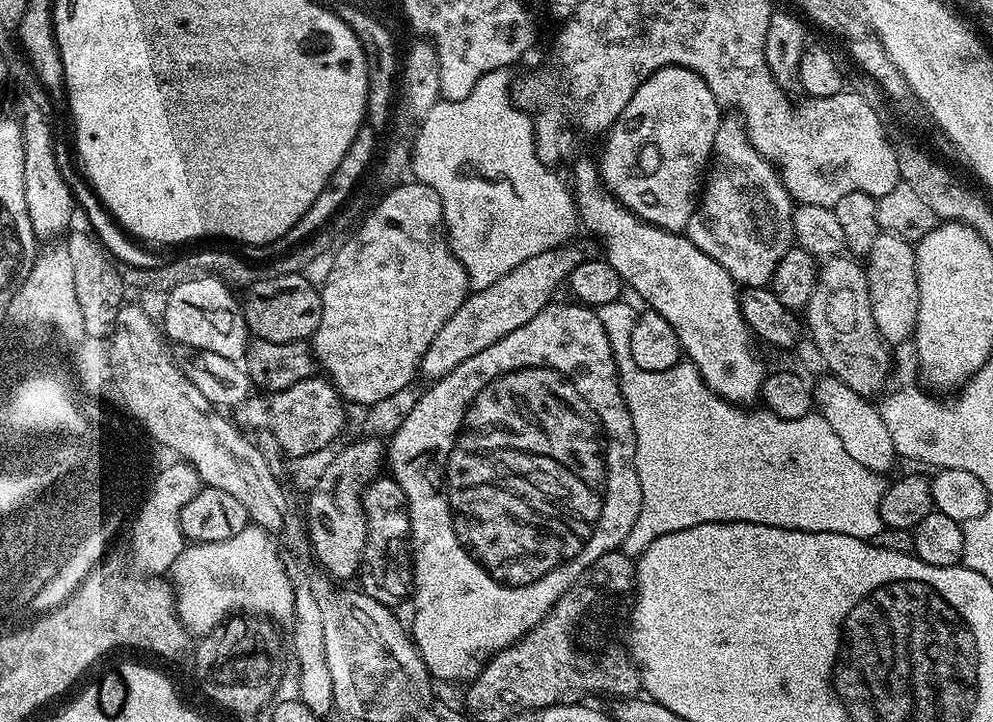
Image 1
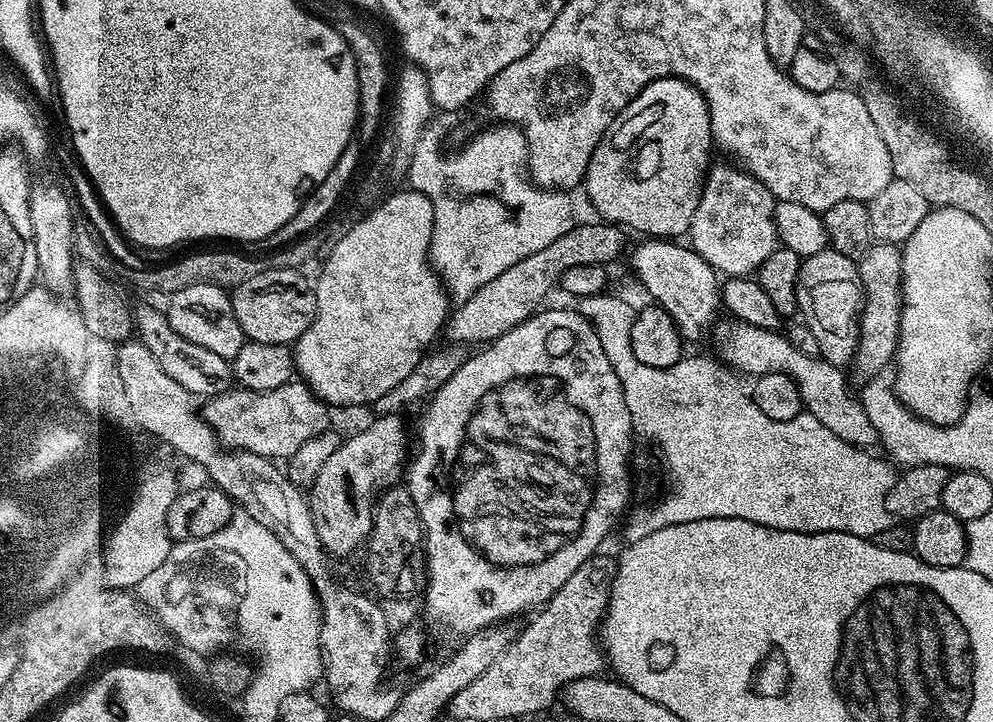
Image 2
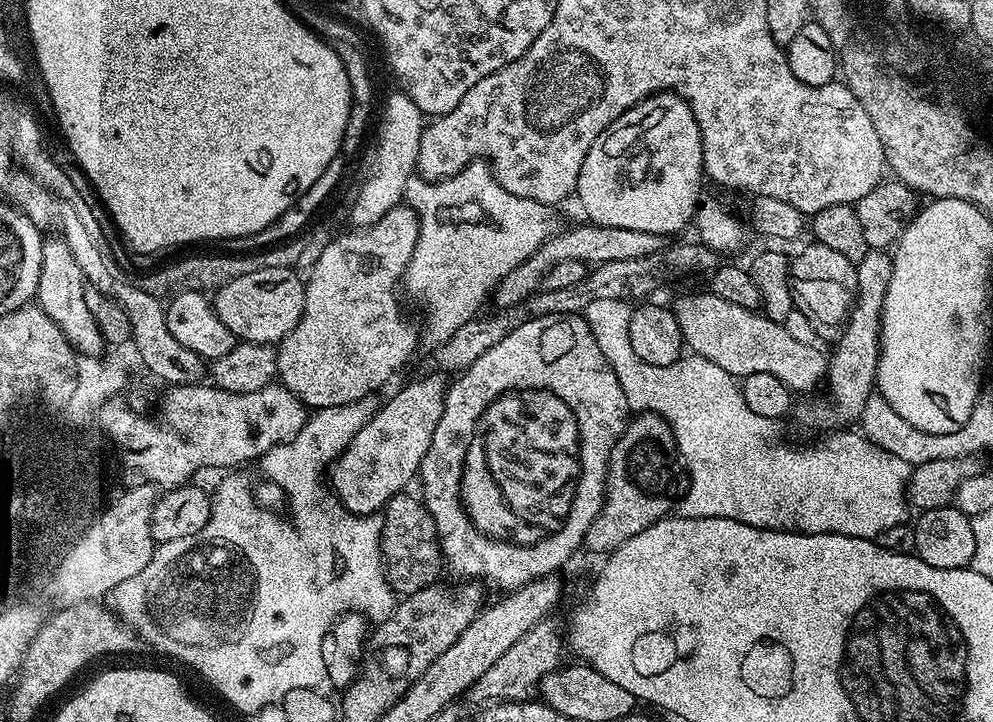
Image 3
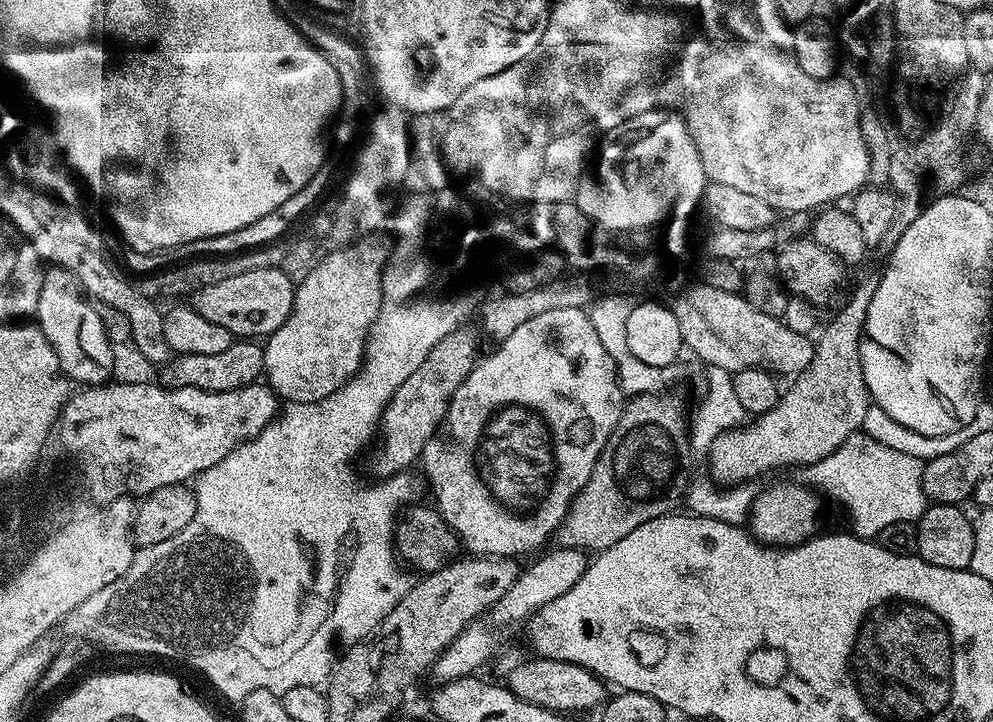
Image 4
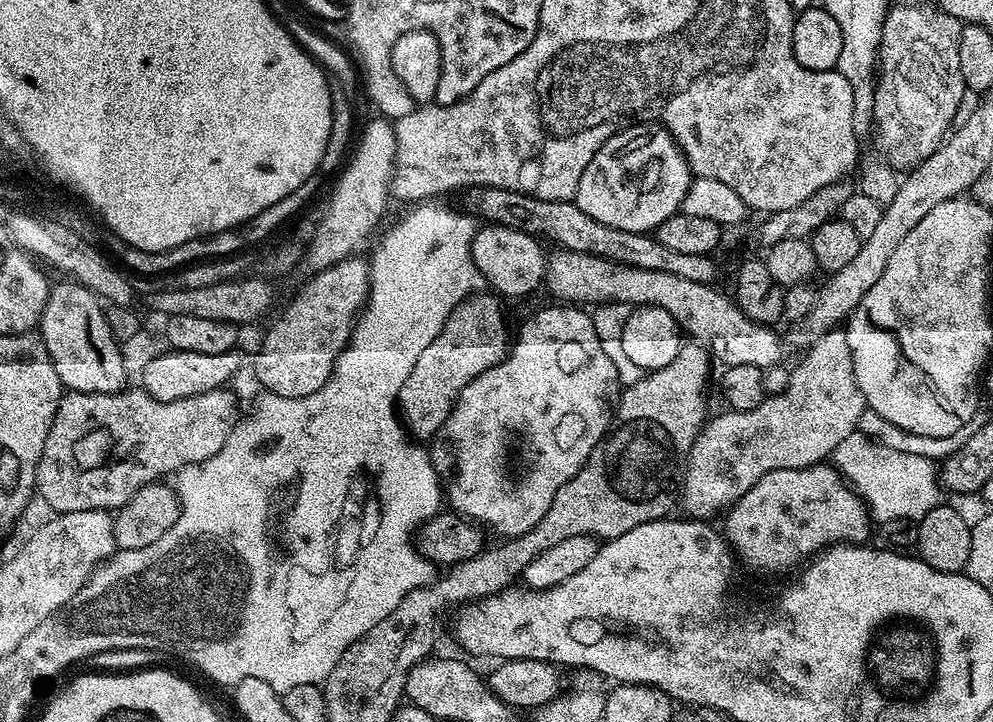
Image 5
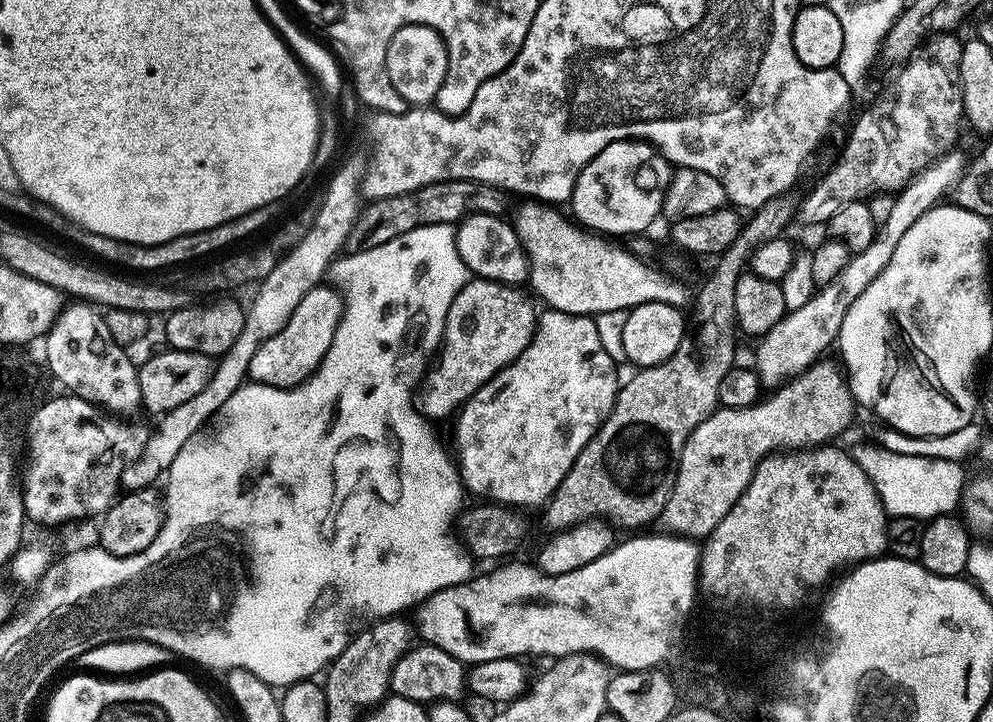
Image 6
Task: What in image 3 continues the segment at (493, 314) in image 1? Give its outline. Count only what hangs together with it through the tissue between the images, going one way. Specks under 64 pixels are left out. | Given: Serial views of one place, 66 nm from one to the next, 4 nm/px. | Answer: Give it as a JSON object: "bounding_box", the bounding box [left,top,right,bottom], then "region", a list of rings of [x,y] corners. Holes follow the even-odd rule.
{"bounding_box":[494,222,670,310],"region":[[[583,222],[577,228],[568,228],[557,231],[526,262],[514,266],[506,278],[502,278],[496,285],[494,301],[497,309],[512,310],[523,305],[529,297],[541,291],[542,285],[547,281],[550,270],[558,266],[558,262],[582,262],[589,266],[595,266],[606,262],[629,261],[630,259],[646,258],[655,252],[660,252],[670,244],[669,237],[655,236],[642,230],[625,230],[623,226],[602,226],[591,222]]]}

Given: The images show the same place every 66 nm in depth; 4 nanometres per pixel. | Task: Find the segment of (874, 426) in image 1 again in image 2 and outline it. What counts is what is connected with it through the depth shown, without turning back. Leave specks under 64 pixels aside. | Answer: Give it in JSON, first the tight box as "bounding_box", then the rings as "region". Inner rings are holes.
{"bounding_box":[710,318,877,450],"region":[[[724,318],[713,327],[710,340],[716,343],[715,355],[737,373],[745,372],[749,378],[755,378],[777,372],[794,378],[806,411],[818,418],[818,422],[822,422],[826,430],[838,434],[838,438],[865,450],[877,443],[874,425],[870,423],[870,418],[866,418],[861,397],[857,393],[855,396],[848,389],[848,382],[840,373],[843,371],[820,356],[802,354],[802,350],[798,350],[798,346],[794,346],[794,342],[790,342],[783,331],[762,330],[762,326],[750,326],[741,320]]]}

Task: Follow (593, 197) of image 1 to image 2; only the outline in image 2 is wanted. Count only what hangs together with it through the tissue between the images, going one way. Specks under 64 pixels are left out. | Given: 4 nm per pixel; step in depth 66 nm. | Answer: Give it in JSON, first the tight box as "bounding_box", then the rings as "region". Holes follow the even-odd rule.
{"bounding_box":[632,238,722,341],"region":[[[644,238],[632,252],[632,268],[640,284],[653,296],[655,303],[674,318],[685,341],[700,340],[711,333],[722,308],[718,273],[693,248],[668,238]]]}

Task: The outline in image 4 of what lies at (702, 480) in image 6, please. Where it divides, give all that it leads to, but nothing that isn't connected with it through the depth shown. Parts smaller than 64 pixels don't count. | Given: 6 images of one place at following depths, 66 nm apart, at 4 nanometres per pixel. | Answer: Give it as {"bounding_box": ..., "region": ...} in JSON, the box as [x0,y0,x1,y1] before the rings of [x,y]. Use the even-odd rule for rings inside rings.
{"bounding_box":[706,275,880,486],"region":[[[879,275],[864,276],[856,284],[852,297],[836,312],[836,317],[819,333],[820,340],[815,341],[816,349],[810,366],[791,381],[789,388],[780,393],[780,400],[766,414],[755,417],[751,422],[738,428],[724,432],[706,450],[708,468],[712,471],[711,479],[720,486],[748,484],[755,476],[763,472],[772,472],[775,468],[797,468],[803,470],[808,465],[834,454],[846,438],[850,438],[864,427],[866,410],[870,406],[870,397],[866,378],[862,374],[862,358],[860,357],[860,338],[864,334],[866,310],[870,306],[870,298],[874,298],[874,290],[880,281]]]}

